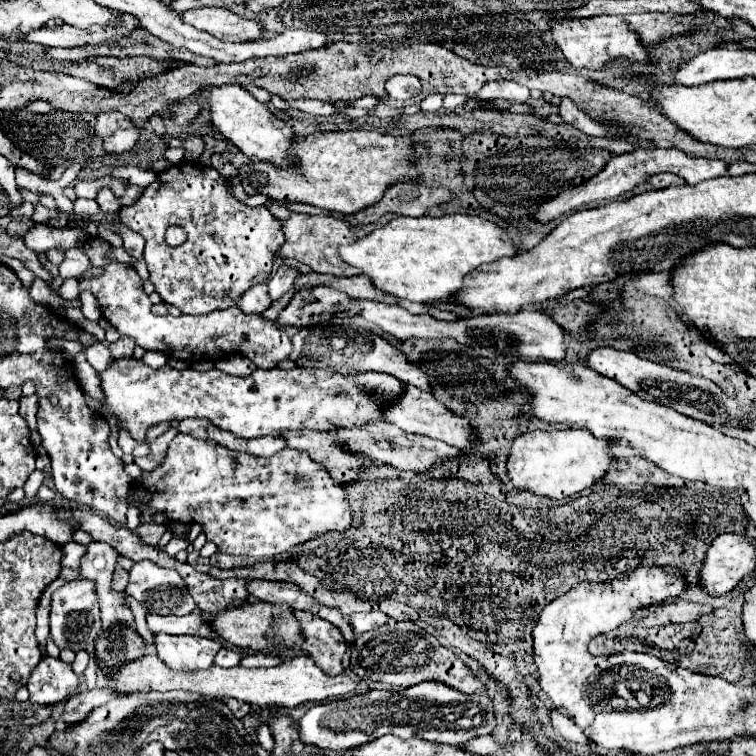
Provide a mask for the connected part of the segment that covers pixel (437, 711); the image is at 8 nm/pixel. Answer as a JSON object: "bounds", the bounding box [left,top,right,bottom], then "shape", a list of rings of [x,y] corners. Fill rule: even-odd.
{"bounds":[298,681,494,751],"shape":[[[436,681],[420,683],[404,691],[368,691],[344,701],[320,703],[310,707],[298,721],[298,733],[302,741],[334,751],[356,749],[358,745],[370,743],[372,739],[378,739],[386,733],[392,733],[400,739],[418,735],[436,743],[464,745],[474,737],[490,735],[494,729],[494,705],[488,695],[466,695]]]}

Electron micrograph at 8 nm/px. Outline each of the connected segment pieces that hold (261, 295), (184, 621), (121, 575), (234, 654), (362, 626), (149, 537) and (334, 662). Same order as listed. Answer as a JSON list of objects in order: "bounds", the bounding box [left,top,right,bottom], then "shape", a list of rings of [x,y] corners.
[{"bounds":[240,283,272,313],"shape":[[[266,283],[262,285],[254,285],[252,289],[248,289],[242,297],[240,297],[240,309],[244,313],[264,313],[268,307],[272,305],[268,293],[266,293]]]},{"bounds":[148,613,214,637],"shape":[[[190,613],[190,615],[184,615],[184,617],[148,615],[148,625],[150,625],[150,631],[152,633],[214,637],[214,631],[210,629],[210,621],[202,613]]]},{"bounds":[112,567,129,591],"shape":[[[118,567],[115,569],[113,580],[112,580],[112,588],[116,591],[123,591],[129,580],[129,573],[128,571],[123,570],[122,568]]]},{"bounds":[214,649,242,667],"shape":[[[220,649],[214,663],[220,665],[220,667],[236,667],[236,665],[240,665],[240,659],[242,659],[240,651],[236,651],[236,649]]]},{"bounds":[350,611,388,635],"shape":[[[370,611],[370,613],[354,613],[350,617],[350,623],[354,623],[354,631],[358,631],[358,635],[362,635],[364,631],[372,631],[380,625],[388,623],[388,615],[384,615],[382,611]]]},{"bounds":[136,525,164,545],"shape":[[[140,525],[138,529],[136,529],[136,535],[138,537],[142,537],[142,541],[144,543],[148,543],[148,545],[158,545],[158,541],[160,541],[160,537],[164,535],[164,525]]]},{"bounds":[294,611,348,675],"shape":[[[294,611],[294,615],[298,617],[302,625],[302,635],[306,637],[302,651],[310,655],[316,661],[316,665],[324,669],[324,673],[340,675],[344,669],[342,657],[348,649],[340,629],[308,611]]]}]

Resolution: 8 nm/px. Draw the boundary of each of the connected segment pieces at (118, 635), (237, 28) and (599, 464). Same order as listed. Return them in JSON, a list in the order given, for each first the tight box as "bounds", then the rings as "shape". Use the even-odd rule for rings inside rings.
[{"bounds":[94,623,146,673],"shape":[[[118,623],[98,635],[94,641],[94,655],[102,673],[114,673],[118,665],[126,665],[138,657],[144,657],[146,643],[132,627]]]},{"bounds":[182,7,264,41],"shape":[[[198,7],[182,13],[182,19],[198,31],[208,31],[222,41],[256,41],[264,39],[264,27],[258,21],[240,17],[220,7]]]},{"bounds":[508,429,614,499],"shape":[[[538,429],[514,439],[508,459],[508,477],[516,487],[532,489],[536,495],[564,499],[592,487],[608,473],[614,459],[614,455],[608,453],[610,443],[610,439],[594,439],[587,429]]]}]

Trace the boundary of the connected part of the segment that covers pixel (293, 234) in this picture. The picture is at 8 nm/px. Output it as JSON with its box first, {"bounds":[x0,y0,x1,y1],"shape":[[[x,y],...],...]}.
{"bounds":[278,213,362,277],"shape":[[[292,213],[288,221],[282,221],[282,227],[286,233],[286,243],[278,251],[280,257],[290,257],[290,259],[296,259],[300,263],[306,263],[316,273],[330,273],[330,275],[338,275],[338,277],[354,277],[354,275],[362,273],[360,269],[346,265],[338,255],[340,245],[350,245],[358,239],[346,221],[330,217],[330,215],[312,217],[312,215]]]}

